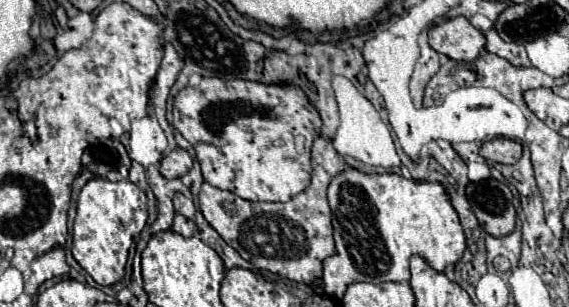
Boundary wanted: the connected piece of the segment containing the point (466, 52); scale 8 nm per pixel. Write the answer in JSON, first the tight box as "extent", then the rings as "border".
{"extent":[428,17,486,61],"border":[[[454,17],[428,31],[430,47],[454,61],[474,61],[486,45],[486,39],[476,31],[466,17]]]}

